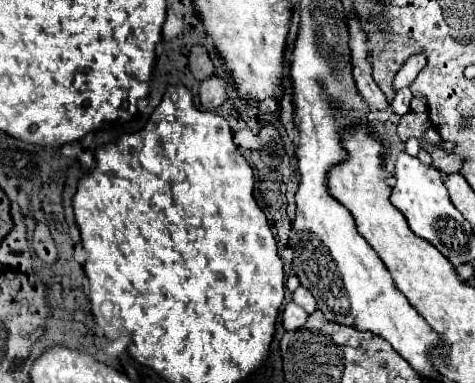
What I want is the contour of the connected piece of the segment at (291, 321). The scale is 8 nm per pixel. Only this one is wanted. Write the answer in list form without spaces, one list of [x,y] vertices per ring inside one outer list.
[[[291,301],[291,303],[285,305],[281,319],[283,319],[285,331],[289,331],[289,329],[301,329],[305,325],[305,321],[307,321],[307,313],[297,303]]]

